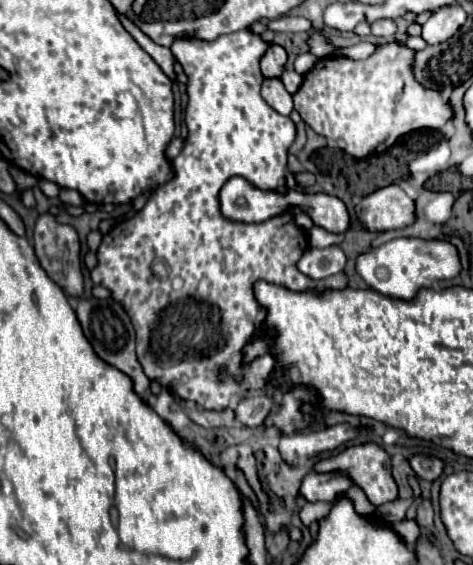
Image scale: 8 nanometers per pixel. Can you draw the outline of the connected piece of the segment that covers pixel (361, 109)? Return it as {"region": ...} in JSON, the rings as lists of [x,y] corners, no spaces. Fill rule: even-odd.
{"region":[[[398,42],[382,44],[372,56],[366,60],[350,60],[350,58],[322,58],[316,66],[305,74],[302,86],[292,96],[294,110],[306,120],[306,124],[320,136],[327,139],[328,145],[344,150],[354,158],[366,158],[370,154],[382,154],[388,150],[402,134],[420,128],[440,128],[452,118],[452,106],[442,102],[440,92],[426,90],[422,84],[414,80],[412,74],[414,50],[400,46]]]}

